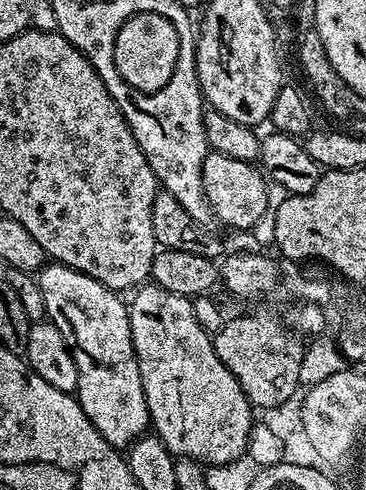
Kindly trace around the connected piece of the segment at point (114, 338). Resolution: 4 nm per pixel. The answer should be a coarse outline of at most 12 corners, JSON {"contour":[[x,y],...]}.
{"contour":[[60,262],[35,280],[111,446],[149,429],[117,291]]}

